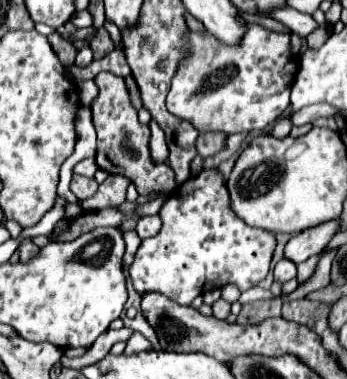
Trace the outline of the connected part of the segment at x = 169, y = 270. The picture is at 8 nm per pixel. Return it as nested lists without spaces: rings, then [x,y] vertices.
[[[202,169],[196,177],[190,177],[186,183],[178,185],[160,211],[162,229],[156,237],[144,239],[136,251],[134,263],[130,267],[130,279],[138,293],[158,291],[178,305],[190,305],[194,297],[204,295],[210,289],[222,289],[228,283],[234,283],[240,291],[246,291],[258,285],[270,271],[270,263],[276,237],[264,229],[248,227],[236,217],[230,209],[230,197],[224,183],[224,177],[218,169]]]

